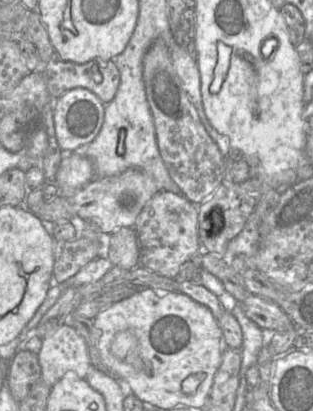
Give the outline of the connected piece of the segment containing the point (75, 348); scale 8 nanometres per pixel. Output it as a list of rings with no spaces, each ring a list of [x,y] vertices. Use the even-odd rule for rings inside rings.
[[[65,324],[42,337],[38,360],[41,379],[49,386],[53,386],[68,372],[85,379],[90,366],[84,338],[73,327]]]

